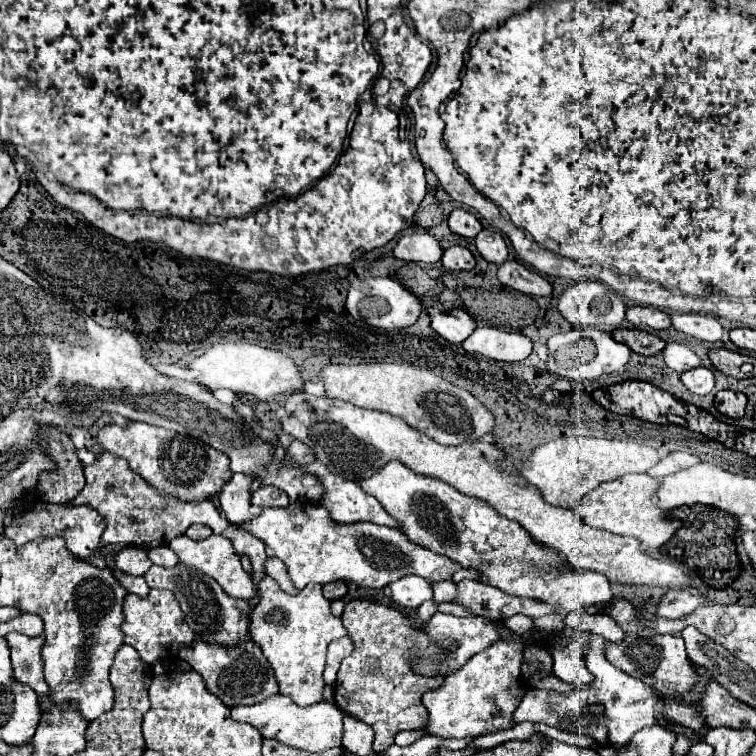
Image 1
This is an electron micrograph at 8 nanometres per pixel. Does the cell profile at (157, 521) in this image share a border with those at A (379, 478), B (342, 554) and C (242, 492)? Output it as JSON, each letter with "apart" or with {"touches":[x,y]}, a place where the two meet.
{"A":"apart","B":{"touches":[254,536]},"C":{"touches":[226,518]}}

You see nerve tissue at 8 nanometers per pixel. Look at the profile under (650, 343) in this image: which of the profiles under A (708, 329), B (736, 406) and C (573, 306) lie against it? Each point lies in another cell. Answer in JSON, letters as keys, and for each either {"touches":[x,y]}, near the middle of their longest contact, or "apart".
{"A":"apart","B":"apart","C":{"touches":[617,327]}}

